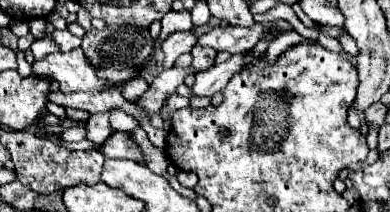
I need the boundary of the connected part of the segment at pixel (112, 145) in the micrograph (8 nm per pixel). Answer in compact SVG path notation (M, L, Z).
M115 132L107 138L107 142L101 148L101 154L105 158L129 158L129 160L137 160L139 164L143 162L143 156L137 148L137 144L127 136L127 132Z

